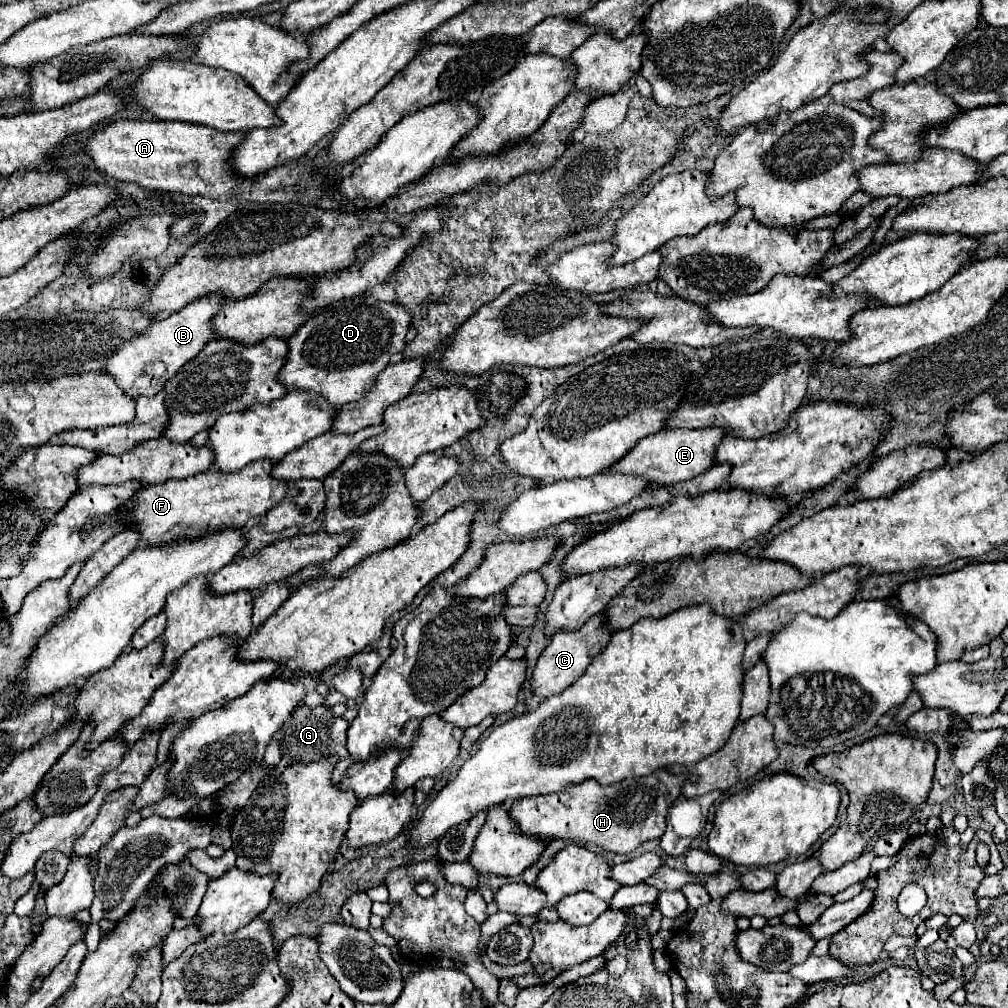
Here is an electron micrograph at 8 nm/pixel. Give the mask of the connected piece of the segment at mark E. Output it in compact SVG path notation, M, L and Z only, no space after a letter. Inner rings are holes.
M703 428L703 430L661 430L657 434L645 436L639 440L637 446L633 446L621 460L617 460L607 472L621 472L629 476L645 476L649 480L649 486L669 486L683 480L691 480L693 476L699 476L709 466L713 466L713 450L723 438L721 428Z

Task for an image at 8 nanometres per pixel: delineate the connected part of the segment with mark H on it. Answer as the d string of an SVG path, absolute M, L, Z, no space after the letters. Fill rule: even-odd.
M657 770L645 778L629 778L611 786L601 786L595 780L571 784L561 792L541 794L533 798L521 798L511 804L509 818L527 836L539 840L571 840L585 842L613 854L629 854L639 844L661 838L665 832L665 816L681 794L685 776L675 776L665 770Z

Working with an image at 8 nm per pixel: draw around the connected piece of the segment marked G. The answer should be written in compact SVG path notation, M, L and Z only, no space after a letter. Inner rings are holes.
M299 704L295 708L295 712L289 716L289 720L283 724L283 730L285 730L285 736L279 740L279 748L281 748L281 754L287 752L289 754L289 762L287 766L291 764L311 764L311 762L319 762L319 760L325 760L329 756L335 756L337 762L335 762L335 768L331 772L331 780L333 784L337 784L345 770L351 766L351 758L349 758L349 752L345 748L345 732L349 728L349 722L341 716L333 716L331 714L331 708L325 706L325 704L319 704L319 706L305 706L305 704Z

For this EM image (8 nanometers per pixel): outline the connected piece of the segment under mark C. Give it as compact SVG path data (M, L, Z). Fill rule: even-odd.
M603 614L589 618L579 630L561 630L555 632L549 640L549 644L545 646L545 650L541 652L541 656L537 658L535 664L535 672L531 678L531 690L535 696L539 696L541 700L547 700L549 696L559 694L561 690L565 690L567 686L571 686L583 672L585 668L591 664L591 660L601 652L601 646L605 648L609 644L609 632L605 632L603 626Z

